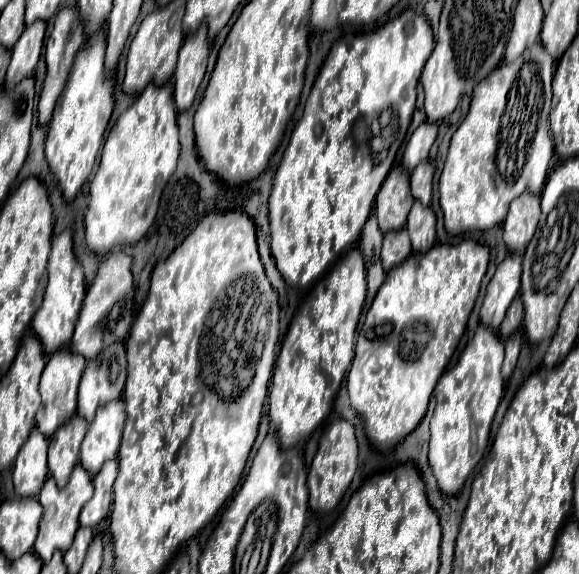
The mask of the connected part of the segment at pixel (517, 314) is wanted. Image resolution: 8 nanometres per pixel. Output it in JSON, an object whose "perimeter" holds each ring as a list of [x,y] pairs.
{"perimeter":[[[517,296],[517,298],[513,300],[513,304],[509,306],[509,310],[507,310],[507,316],[505,316],[503,324],[501,324],[499,334],[501,334],[503,338],[505,338],[505,336],[511,336],[513,332],[519,330],[521,320],[523,320],[523,304],[521,304],[521,300],[519,300],[519,296]]]}

